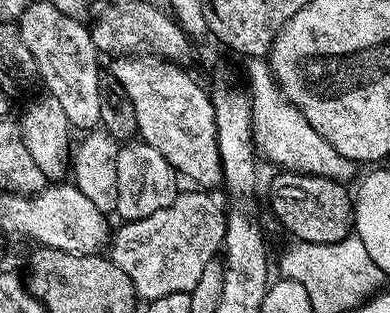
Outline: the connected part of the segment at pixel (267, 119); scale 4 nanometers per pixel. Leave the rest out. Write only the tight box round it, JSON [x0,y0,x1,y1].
[251,59,357,183]

